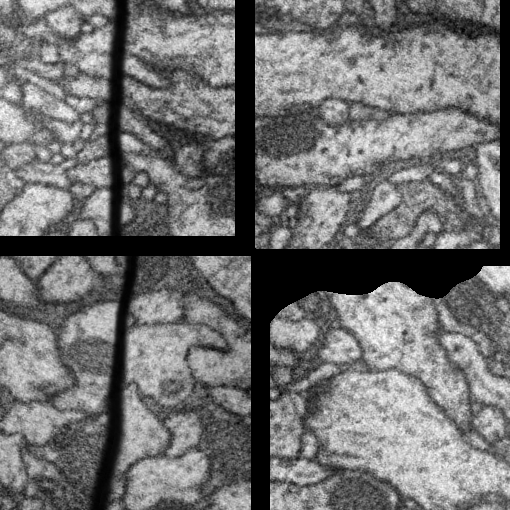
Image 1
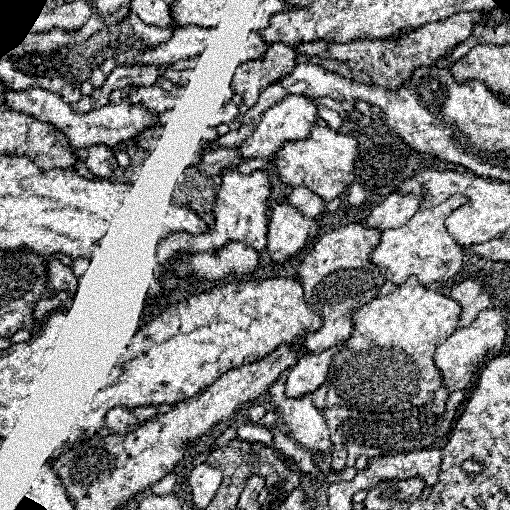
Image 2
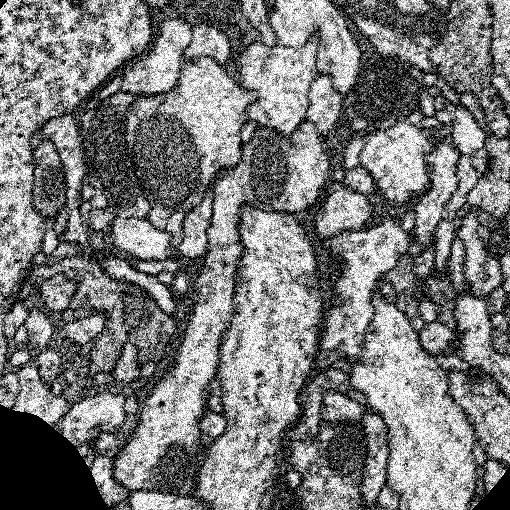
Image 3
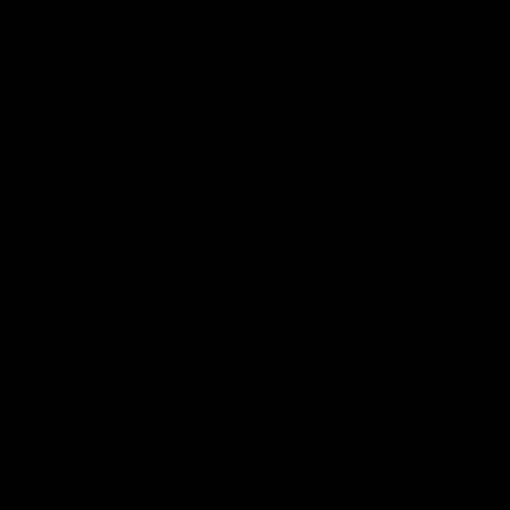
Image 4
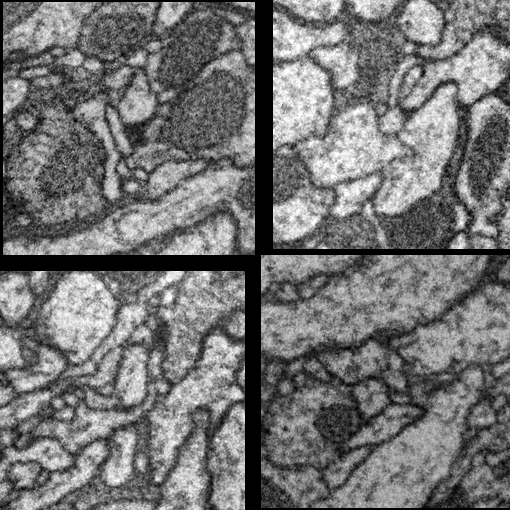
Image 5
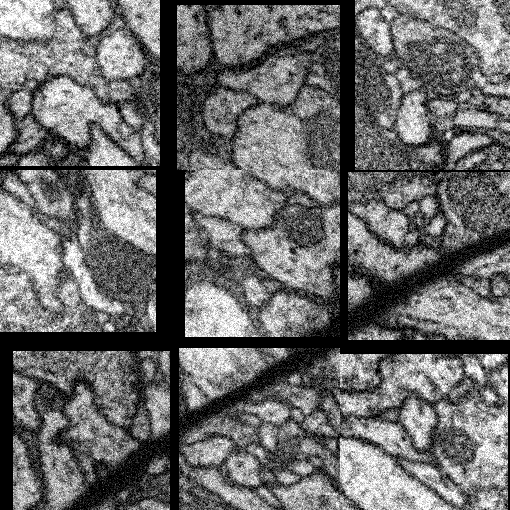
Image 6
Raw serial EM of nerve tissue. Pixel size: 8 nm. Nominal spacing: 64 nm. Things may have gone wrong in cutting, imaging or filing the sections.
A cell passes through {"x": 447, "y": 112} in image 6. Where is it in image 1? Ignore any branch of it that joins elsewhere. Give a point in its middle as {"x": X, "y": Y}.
{"x": 33, "y": 507}

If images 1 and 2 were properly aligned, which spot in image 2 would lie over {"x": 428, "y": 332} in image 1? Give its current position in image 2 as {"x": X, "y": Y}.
{"x": 9, "y": 105}

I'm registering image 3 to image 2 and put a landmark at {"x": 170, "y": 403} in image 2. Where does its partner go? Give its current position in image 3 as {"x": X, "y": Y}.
{"x": 217, "y": 375}

